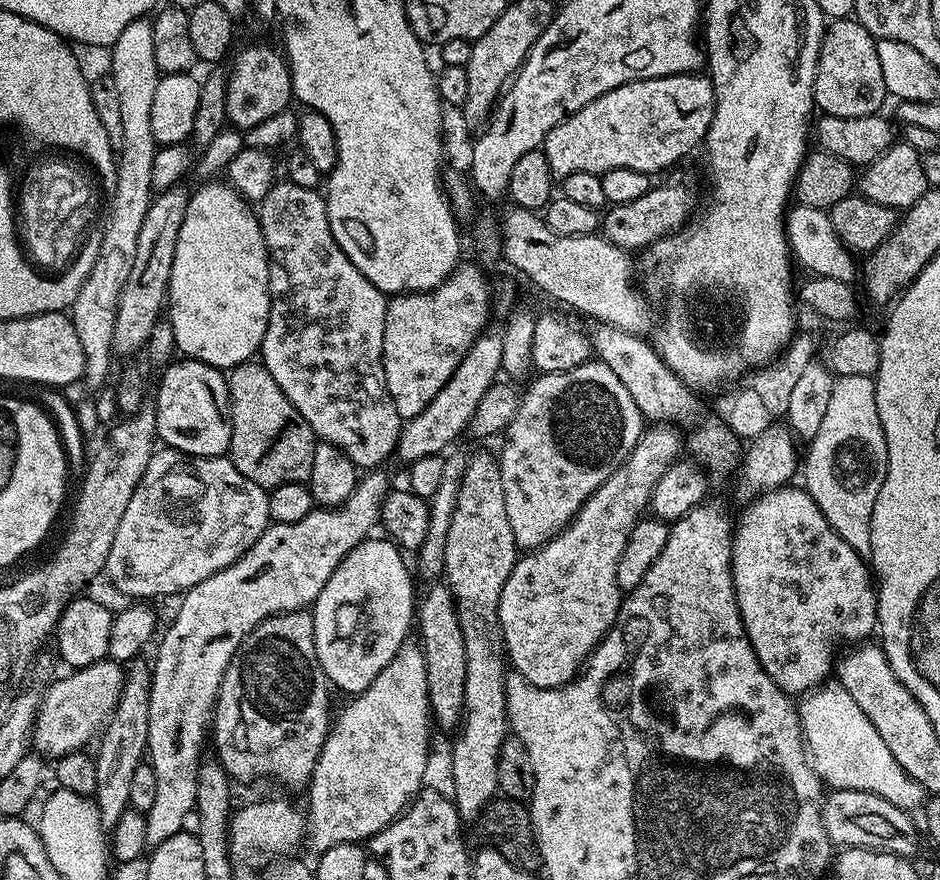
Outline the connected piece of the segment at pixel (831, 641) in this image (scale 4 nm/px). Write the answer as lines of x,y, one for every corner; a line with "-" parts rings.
785,486
778,488
774,492
762,492
755,497
753,504
748,504
737,515
734,520
734,531
732,533
732,585
736,591
736,605
740,611
740,617
744,623
744,635
752,644
754,654
762,666
762,670
776,683
783,692
788,693
793,698
803,697
805,694
821,687
825,683
827,676
831,677
834,672
834,665
838,660
836,647
845,640
845,645
856,646
867,641
868,636
877,631
878,621
876,618
876,590
873,573
866,563
865,557
859,556
836,531
826,522
826,514
818,510
818,502
803,487

